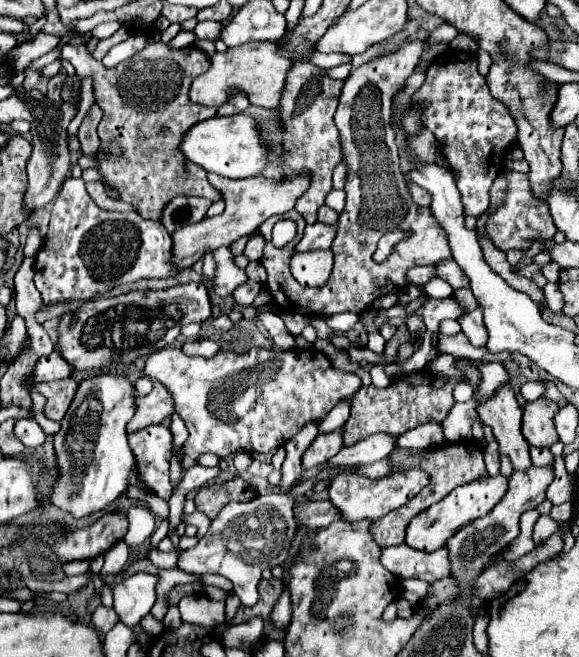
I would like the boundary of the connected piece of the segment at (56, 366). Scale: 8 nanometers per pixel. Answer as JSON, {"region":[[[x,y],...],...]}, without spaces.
{"region":[[[54,351],[48,357],[42,357],[38,361],[36,371],[34,371],[34,379],[36,381],[66,379],[66,377],[72,377],[72,371],[74,371],[74,367],[58,351]]]}

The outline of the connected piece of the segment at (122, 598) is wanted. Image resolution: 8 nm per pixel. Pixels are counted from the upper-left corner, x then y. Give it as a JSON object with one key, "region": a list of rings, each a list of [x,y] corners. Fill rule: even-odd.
{"region":[[[134,573],[126,579],[122,579],[120,585],[112,589],[114,593],[114,611],[118,613],[120,621],[128,627],[134,627],[140,623],[140,619],[150,613],[156,593],[154,587],[160,581],[154,573]]]}

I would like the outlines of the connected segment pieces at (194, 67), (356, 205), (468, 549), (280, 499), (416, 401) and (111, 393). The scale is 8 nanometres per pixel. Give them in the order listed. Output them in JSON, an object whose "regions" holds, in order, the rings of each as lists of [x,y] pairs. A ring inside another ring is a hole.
{"regions":[[[[156,41],[148,43],[146,49],[136,53],[130,61],[124,61],[112,69],[104,67],[100,61],[94,61],[86,45],[64,43],[60,45],[60,57],[70,61],[76,71],[80,71],[80,77],[84,77],[84,73],[94,75],[94,97],[104,111],[98,125],[98,171],[112,187],[120,191],[122,201],[132,203],[144,219],[160,221],[164,207],[178,195],[204,197],[212,202],[221,199],[220,192],[206,179],[204,169],[184,159],[180,143],[196,123],[212,117],[242,113],[250,102],[242,91],[236,89],[220,107],[204,107],[190,101],[188,91],[192,79],[206,73],[210,67],[210,59],[204,51],[196,47],[172,51],[170,47],[162,47],[162,41]],[[112,143],[120,147],[120,155],[110,151]]],[[[422,41],[404,43],[396,53],[378,57],[358,67],[344,81],[334,123],[340,131],[340,147],[344,151],[344,163],[348,169],[346,187],[344,187],[344,191],[348,191],[348,203],[340,215],[338,235],[336,235],[336,241],[332,243],[334,269],[330,273],[328,283],[314,289],[302,287],[292,277],[290,265],[288,265],[290,257],[294,255],[294,249],[290,245],[286,245],[284,249],[276,249],[270,243],[272,225],[282,217],[290,217],[298,223],[298,235],[294,243],[302,239],[306,223],[296,209],[288,211],[286,215],[274,215],[266,219],[258,229],[260,235],[264,235],[266,239],[266,249],[262,257],[262,265],[268,273],[266,289],[274,295],[274,285],[280,283],[284,297],[304,317],[330,317],[342,311],[362,313],[368,307],[368,303],[382,297],[384,293],[400,293],[400,289],[408,287],[410,283],[406,279],[406,271],[410,267],[430,265],[430,263],[434,265],[434,263],[440,263],[440,259],[452,259],[452,251],[448,247],[448,235],[444,235],[444,229],[440,227],[440,223],[432,219],[430,207],[416,205],[410,195],[408,179],[400,169],[400,151],[396,145],[396,133],[390,127],[392,97],[418,65],[422,51],[424,51]],[[394,229],[412,229],[414,235],[398,243],[394,253],[388,257],[388,261],[376,263],[372,259],[372,253],[376,251],[376,243],[386,231],[394,231]]],[[[530,467],[528,471],[514,471],[508,483],[508,493],[502,497],[502,501],[484,517],[478,517],[476,521],[464,525],[460,531],[456,531],[448,541],[448,559],[450,559],[450,577],[456,581],[456,587],[460,589],[458,593],[464,595],[474,587],[476,577],[482,573],[486,563],[500,555],[514,537],[518,537],[518,519],[524,511],[536,509],[538,503],[546,499],[546,487],[552,481],[552,467]]],[[[282,493],[256,495],[246,503],[228,503],[212,521],[210,531],[188,551],[178,551],[178,569],[186,573],[218,573],[234,583],[234,593],[244,607],[254,607],[258,599],[258,583],[266,567],[282,565],[290,557],[290,543],[298,523],[292,511],[294,499]]],[[[418,371],[394,377],[390,385],[384,389],[376,385],[360,387],[360,391],[356,391],[356,395],[352,397],[350,419],[343,426],[343,445],[350,447],[374,433],[388,433],[398,437],[424,423],[442,423],[456,403],[454,387],[460,381],[462,381],[460,377],[448,377],[442,387],[434,387],[434,375]]],[[[100,373],[80,381],[62,429],[54,435],[60,479],[50,495],[54,505],[84,517],[102,511],[126,491],[126,479],[134,467],[134,453],[126,441],[126,425],[136,413],[136,389],[126,373]]]]}

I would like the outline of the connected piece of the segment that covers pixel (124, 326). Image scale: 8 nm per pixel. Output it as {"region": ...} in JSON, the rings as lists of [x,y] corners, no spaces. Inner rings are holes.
{"region":[[[186,283],[168,289],[130,291],[114,297],[98,297],[62,315],[58,325],[58,347],[76,369],[114,369],[116,363],[126,367],[136,357],[144,357],[152,351],[160,351],[172,345],[182,325],[200,323],[210,317],[212,301],[204,283]],[[72,315],[76,317],[74,327],[70,325]]]}

